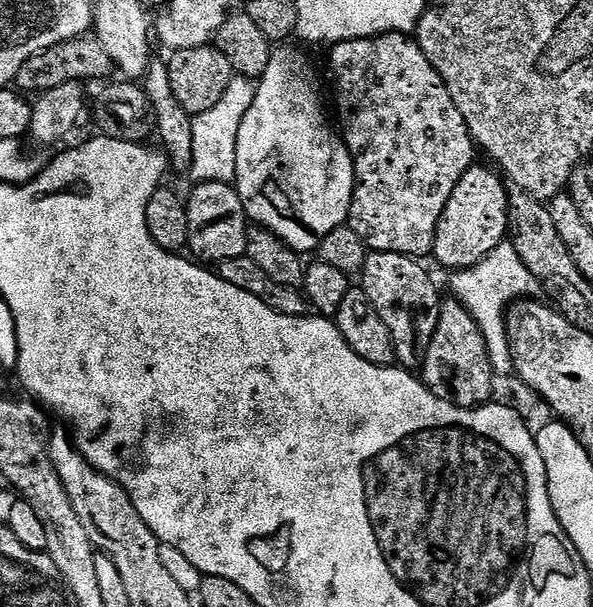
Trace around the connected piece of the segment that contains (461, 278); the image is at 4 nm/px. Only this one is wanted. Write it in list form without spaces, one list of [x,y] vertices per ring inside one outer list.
[[[511,243],[498,245],[480,263],[476,263],[470,269],[457,270],[453,277],[453,296],[470,312],[472,319],[476,319],[484,335],[484,343],[488,343],[488,355],[495,374],[509,374],[512,369],[512,358],[510,335],[506,331],[504,314],[511,308],[512,303],[519,299],[533,298],[537,294],[534,292],[540,288],[539,280],[524,265],[516,247]]]

